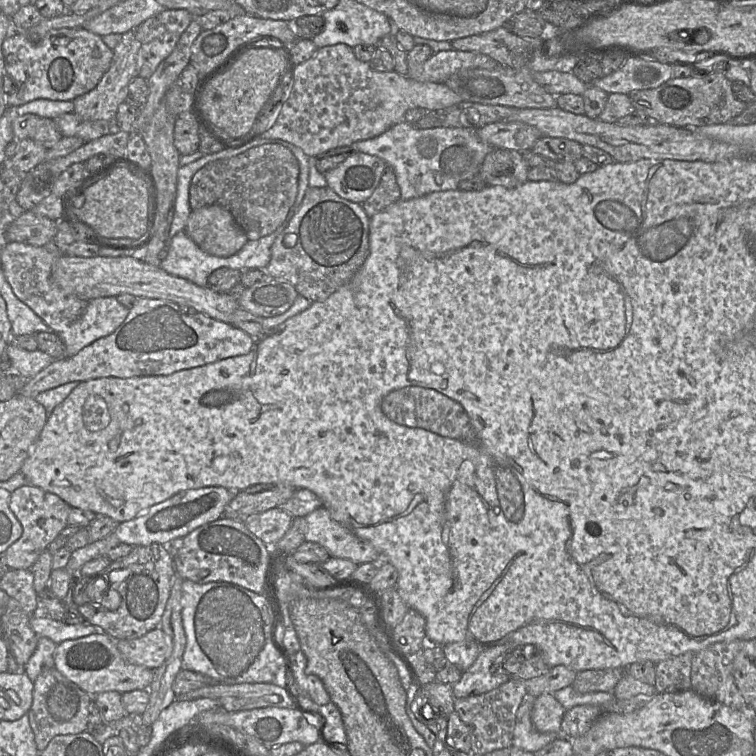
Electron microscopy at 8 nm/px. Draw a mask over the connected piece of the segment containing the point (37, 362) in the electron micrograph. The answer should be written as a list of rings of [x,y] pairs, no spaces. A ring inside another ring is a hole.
[[[11,341],[6,349],[11,362],[11,372],[20,374],[25,379],[33,378],[38,372],[50,365],[55,359],[49,354],[37,350],[25,350]]]

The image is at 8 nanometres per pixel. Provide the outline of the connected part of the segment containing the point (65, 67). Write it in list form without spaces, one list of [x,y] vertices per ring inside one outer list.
[[[61,28],[49,31],[40,41],[31,41],[22,31],[13,31],[2,43],[4,72],[13,79],[14,87],[5,93],[10,107],[21,106],[36,99],[73,101],[80,95],[92,90],[109,69],[113,50],[99,36],[85,28]]]

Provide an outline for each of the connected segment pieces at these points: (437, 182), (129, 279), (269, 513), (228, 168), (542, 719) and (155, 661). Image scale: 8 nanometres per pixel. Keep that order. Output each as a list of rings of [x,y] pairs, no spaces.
[[[405,120],[381,135],[354,142],[355,152],[377,156],[392,168],[400,187],[400,200],[410,200],[438,191],[458,189],[458,184],[479,174],[485,157],[494,150],[477,135],[478,129],[436,127],[418,129]]]
[[[59,254],[52,266],[52,280],[66,292],[86,301],[128,293],[136,297],[169,300],[180,306],[188,305],[196,312],[229,324],[232,315],[239,308],[238,300],[228,293],[217,292],[210,286],[198,286],[185,278],[167,273],[161,266],[132,256],[81,257]]]
[[[271,508],[252,514],[244,521],[247,528],[269,547],[274,546],[290,528],[293,517],[280,509]]]
[[[266,143],[231,158],[210,162],[192,177],[192,210],[219,205],[231,212],[249,240],[274,232],[286,219],[299,190],[300,167],[296,156],[279,143]]]
[[[542,694],[535,699],[531,711],[531,720],[539,732],[560,734],[565,711],[553,694]]]
[[[161,627],[140,638],[115,641],[118,650],[128,663],[151,670],[159,668],[172,653],[172,641]]]

